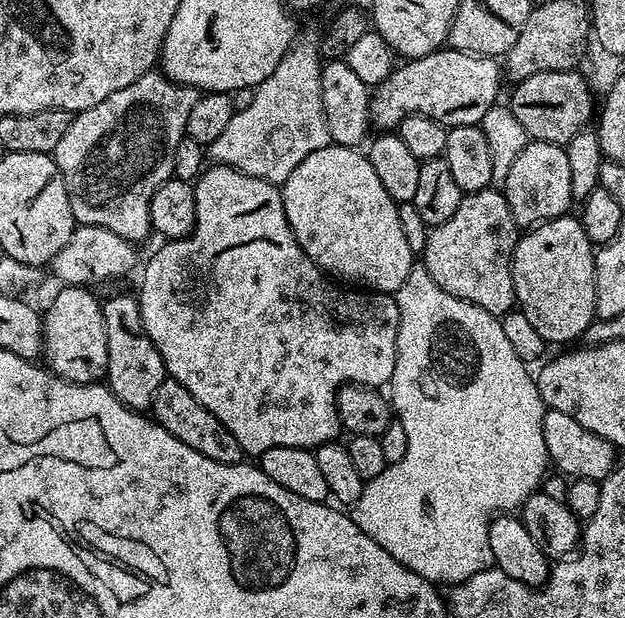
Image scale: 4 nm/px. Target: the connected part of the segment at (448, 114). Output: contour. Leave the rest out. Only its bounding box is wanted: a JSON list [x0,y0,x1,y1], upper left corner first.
[370,48,501,132]

